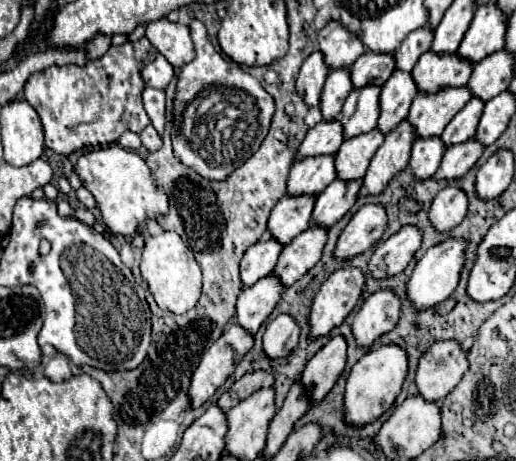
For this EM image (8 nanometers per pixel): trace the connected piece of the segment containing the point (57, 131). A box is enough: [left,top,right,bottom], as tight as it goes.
[23,36,159,156]

